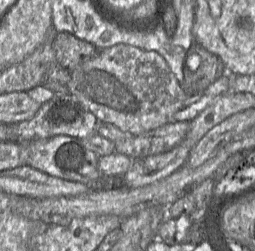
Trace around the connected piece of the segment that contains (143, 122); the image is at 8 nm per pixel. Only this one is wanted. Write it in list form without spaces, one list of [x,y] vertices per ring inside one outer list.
[[[117,44],[112,47],[99,49],[98,53],[94,57],[84,61],[83,63],[72,69],[70,71],[70,74],[71,74],[71,81],[69,86],[69,93],[66,94],[71,94],[75,96],[84,106],[87,107],[89,111],[91,111],[96,116],[96,118],[100,122],[112,124],[121,131],[128,132],[133,135],[139,135],[154,130],[156,128],[159,128],[170,122],[173,122],[175,114],[180,109],[182,109],[187,103],[185,93],[179,81],[177,80],[177,78],[171,71],[170,67],[168,66],[167,62],[165,61],[165,59],[160,54],[154,51],[145,51],[143,49],[139,49],[137,47],[133,47],[130,45]]]

